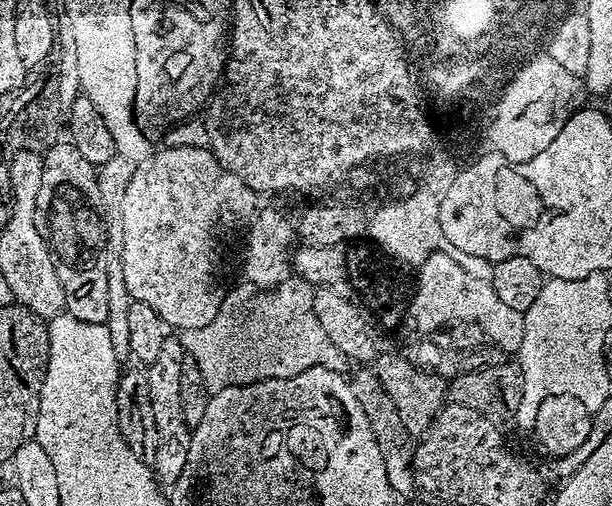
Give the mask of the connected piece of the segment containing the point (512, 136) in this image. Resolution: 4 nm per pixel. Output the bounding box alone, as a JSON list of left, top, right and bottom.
[492,54,584,164]

